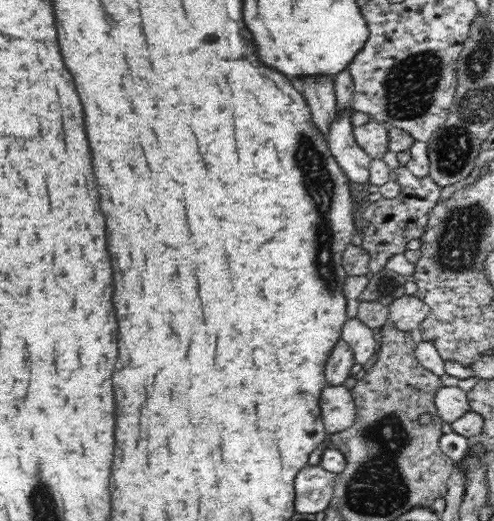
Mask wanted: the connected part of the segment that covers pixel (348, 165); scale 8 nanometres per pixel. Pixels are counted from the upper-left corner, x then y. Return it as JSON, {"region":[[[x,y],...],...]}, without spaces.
{"region":[[[353,107],[345,113],[336,114],[326,136],[330,152],[350,182],[362,183],[369,180],[371,156],[360,148],[354,138],[352,125]]]}

